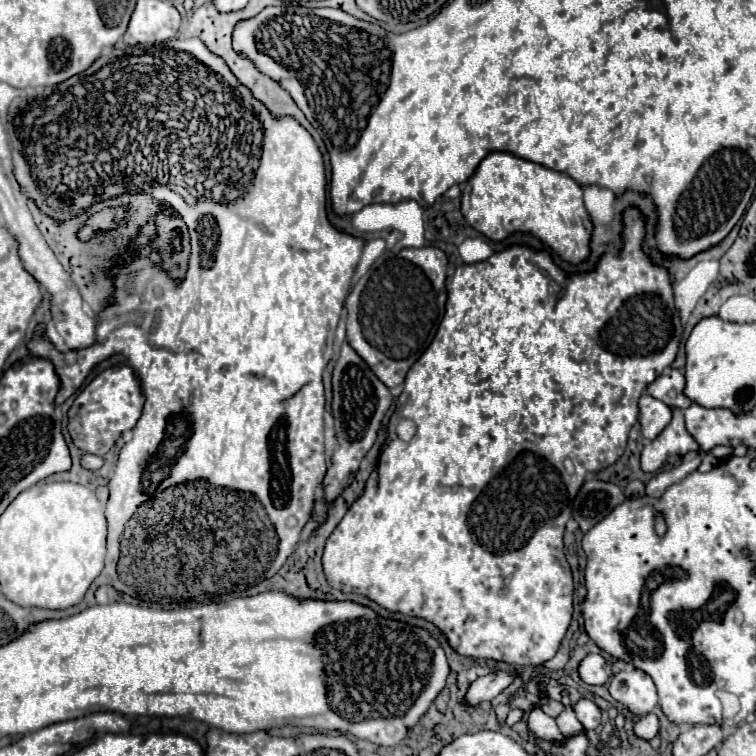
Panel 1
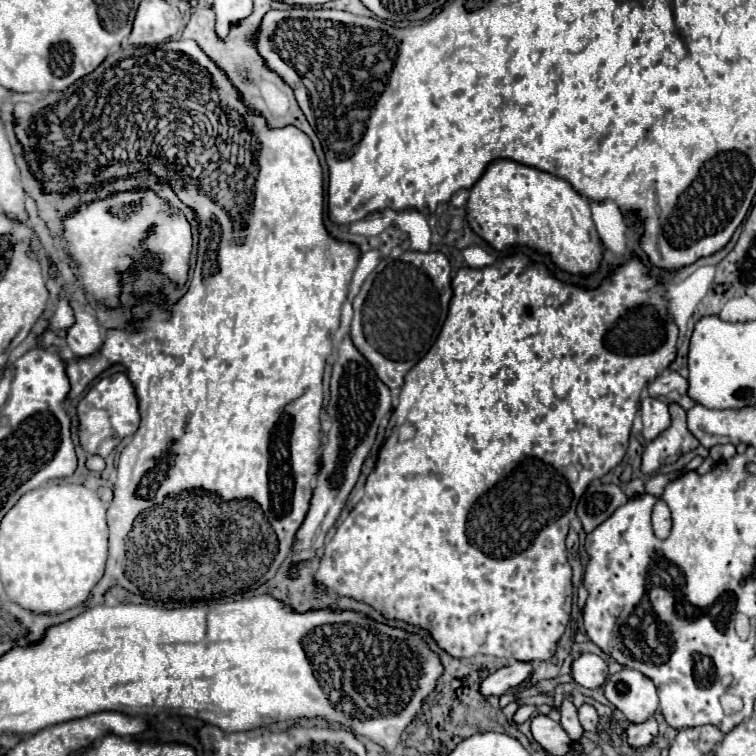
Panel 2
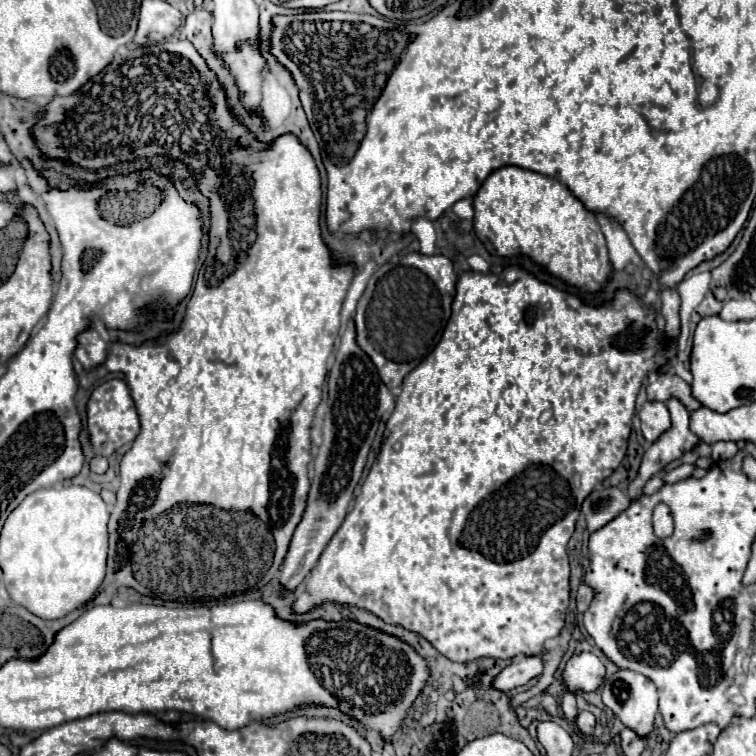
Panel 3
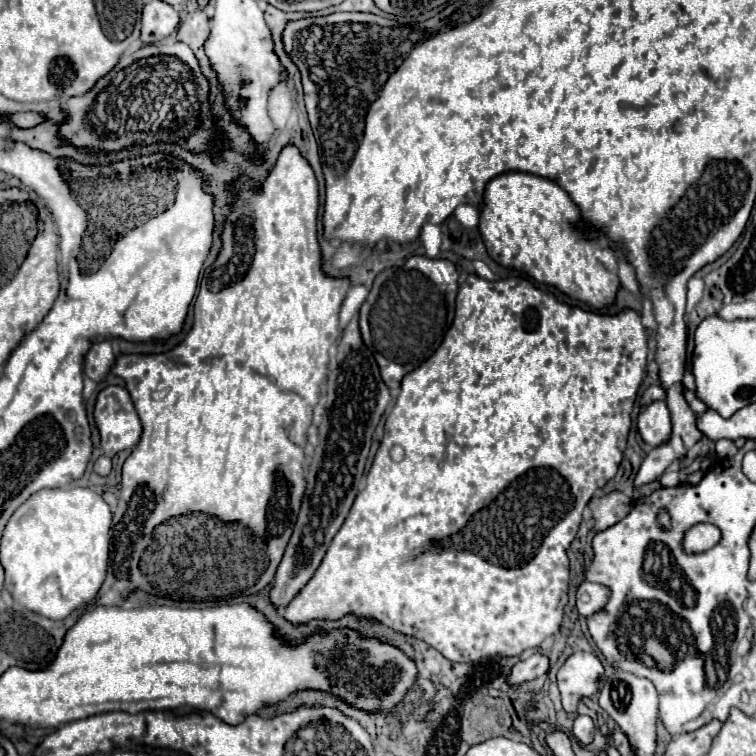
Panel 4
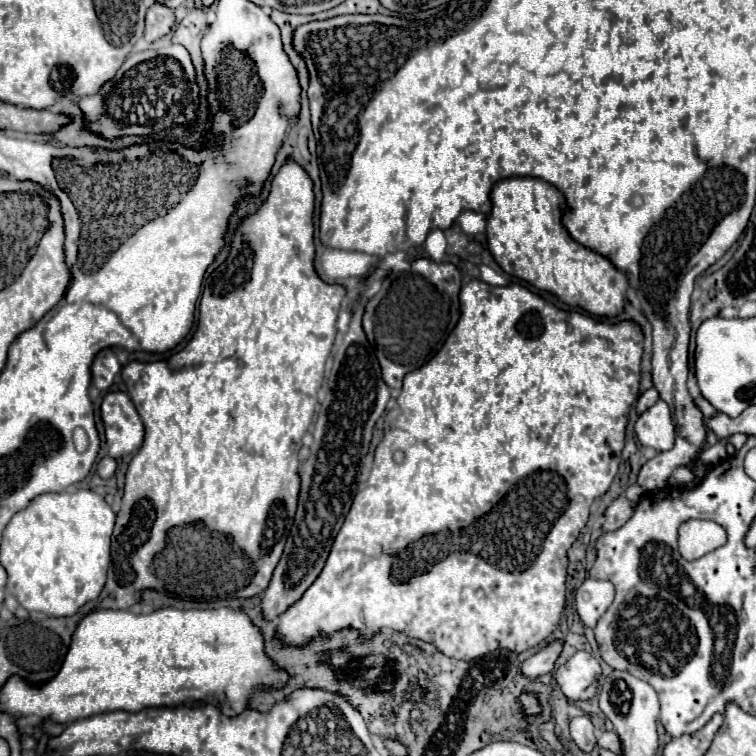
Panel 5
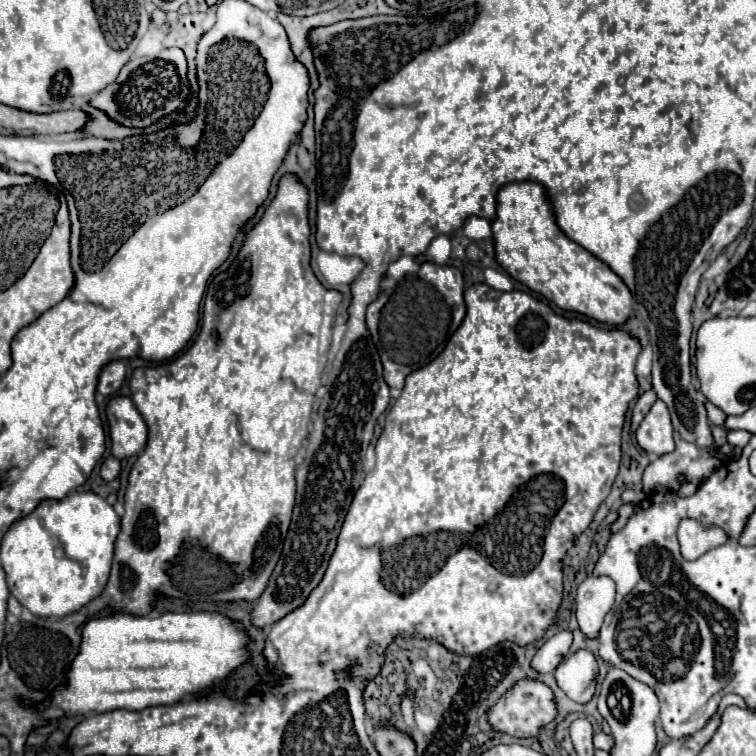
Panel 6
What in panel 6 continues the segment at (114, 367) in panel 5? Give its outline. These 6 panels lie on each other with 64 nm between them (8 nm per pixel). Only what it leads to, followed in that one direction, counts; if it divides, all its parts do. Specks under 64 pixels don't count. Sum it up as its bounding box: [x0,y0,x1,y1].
[96,360,126,396]

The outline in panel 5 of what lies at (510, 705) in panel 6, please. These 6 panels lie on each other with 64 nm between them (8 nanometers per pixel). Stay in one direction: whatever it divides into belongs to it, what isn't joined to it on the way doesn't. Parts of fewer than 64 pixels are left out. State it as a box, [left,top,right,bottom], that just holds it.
[520,694,540,714]

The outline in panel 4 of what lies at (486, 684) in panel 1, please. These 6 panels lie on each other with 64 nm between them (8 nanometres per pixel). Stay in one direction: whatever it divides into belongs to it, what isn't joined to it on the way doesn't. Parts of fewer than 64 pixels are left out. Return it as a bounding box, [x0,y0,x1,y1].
[506,654,548,686]

